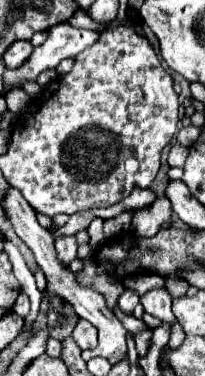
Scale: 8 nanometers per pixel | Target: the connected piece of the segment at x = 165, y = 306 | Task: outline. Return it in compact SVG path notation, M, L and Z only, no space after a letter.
M156 287L150 289L140 297L140 303L146 313L158 317L160 321L176 323L176 317L172 313L172 295L166 291L166 287Z

